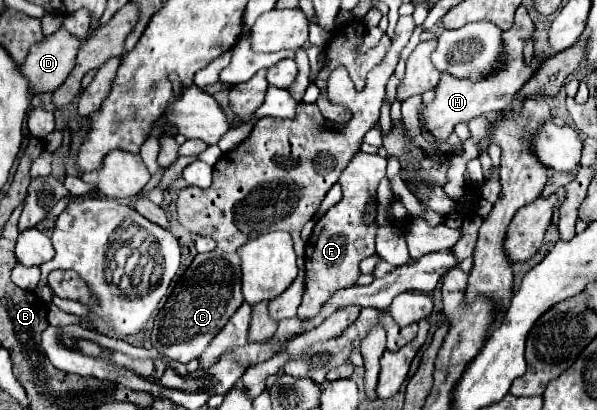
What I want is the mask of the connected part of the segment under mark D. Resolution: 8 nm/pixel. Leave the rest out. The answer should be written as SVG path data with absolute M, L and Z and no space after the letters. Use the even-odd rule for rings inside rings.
M63 27L41 43L35 43L25 63L19 67L21 75L29 81L29 91L51 93L55 91L73 71L79 39Z

